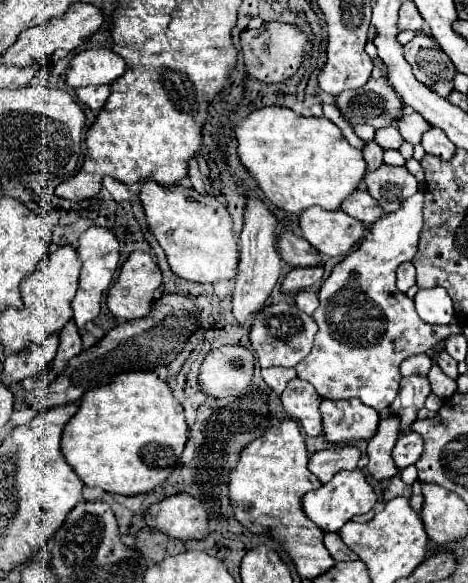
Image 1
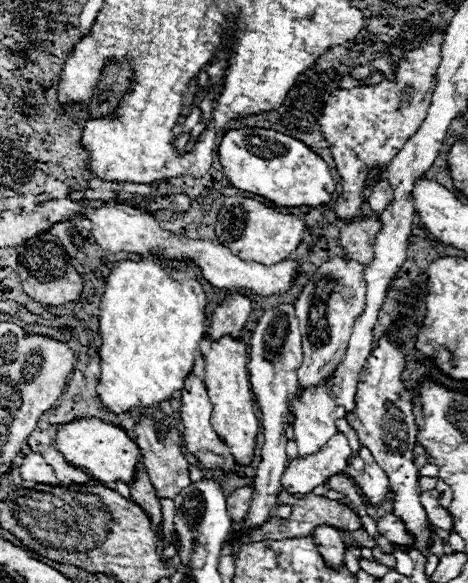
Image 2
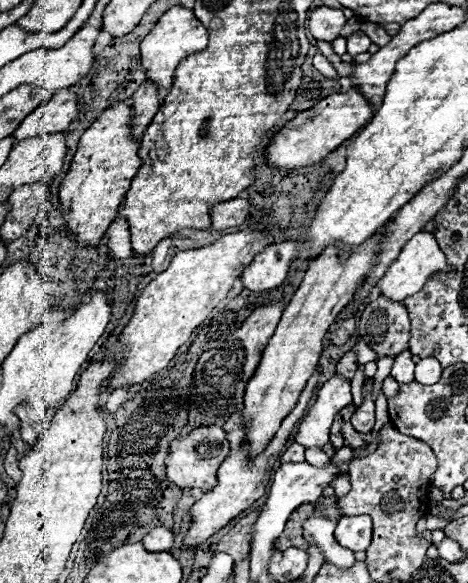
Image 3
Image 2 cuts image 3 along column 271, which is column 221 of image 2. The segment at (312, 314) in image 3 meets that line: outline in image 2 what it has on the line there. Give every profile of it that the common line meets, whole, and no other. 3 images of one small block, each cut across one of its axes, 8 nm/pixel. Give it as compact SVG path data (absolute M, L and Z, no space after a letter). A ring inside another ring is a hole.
M206 336L200 342L200 350L204 356L206 366L206 392L212 402L212 424L230 448L238 466L248 468L254 460L256 448L256 434L260 430L258 414L256 414L256 400L250 388L250 372L248 372L248 346L238 338L220 338L218 342L208 340Z

